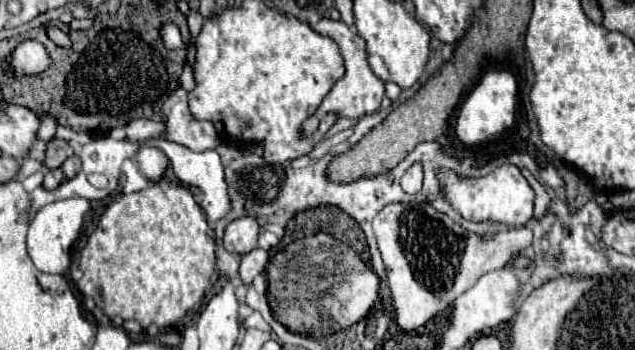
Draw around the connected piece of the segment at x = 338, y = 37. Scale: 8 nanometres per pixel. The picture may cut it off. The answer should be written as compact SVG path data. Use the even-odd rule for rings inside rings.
M320 19L318 23L312 25L312 29L320 35L328 35L330 39L334 39L338 43L344 65L346 65L344 77L336 81L334 89L328 93L328 97L320 105L320 113L336 113L338 117L356 119L356 117L364 117L368 113L378 111L382 97L384 97L384 89L382 89L382 81L372 73L372 69L366 61L366 41L360 35L356 35L346 23L334 21L334 19Z

